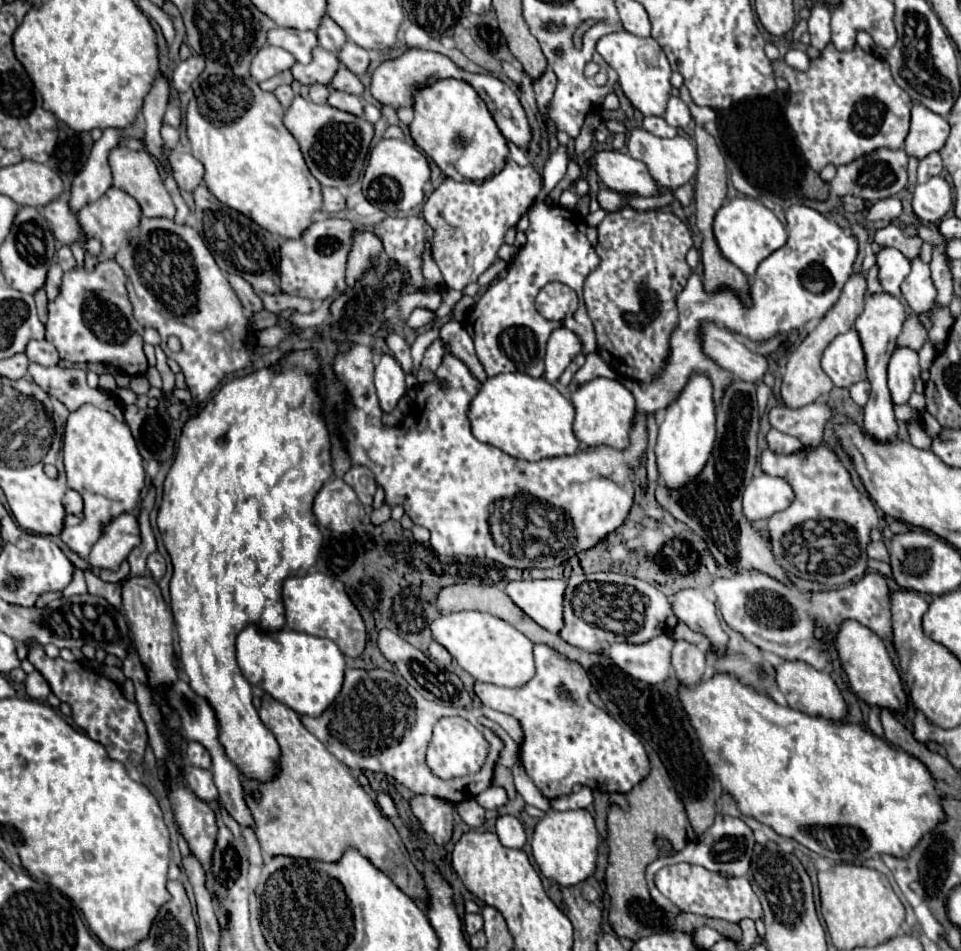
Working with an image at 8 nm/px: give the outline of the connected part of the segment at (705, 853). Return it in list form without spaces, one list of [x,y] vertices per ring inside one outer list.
[[[717,815],[715,817],[715,823],[703,833],[699,835],[697,841],[691,841],[687,843],[687,847],[675,855],[669,855],[669,857],[661,857],[661,859],[655,859],[649,867],[647,867],[647,883],[649,883],[649,893],[653,897],[653,901],[657,905],[661,905],[665,911],[671,911],[675,915],[681,913],[681,909],[677,905],[673,905],[665,895],[659,893],[659,889],[655,887],[653,883],[653,877],[655,873],[663,867],[663,865],[671,865],[671,863],[691,863],[691,865],[701,865],[721,877],[743,877],[747,871],[749,871],[749,863],[751,863],[751,853],[753,853],[753,845],[755,845],[755,839],[753,839],[753,833],[751,829],[741,821],[741,819],[735,819],[735,817],[727,817],[727,815]]]

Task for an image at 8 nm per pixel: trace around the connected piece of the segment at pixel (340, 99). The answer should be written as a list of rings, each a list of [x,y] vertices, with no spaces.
[[[331,91],[329,105],[339,109],[339,111],[353,113],[357,117],[363,115],[363,103],[361,103],[361,97],[357,97],[357,95],[349,95],[349,93],[341,93],[341,91]]]

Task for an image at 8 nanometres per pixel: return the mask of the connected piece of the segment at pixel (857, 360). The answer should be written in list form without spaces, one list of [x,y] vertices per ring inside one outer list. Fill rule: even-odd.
[[[851,329],[843,335],[837,335],[825,349],[821,367],[837,387],[851,387],[853,383],[867,379],[865,353],[859,333]]]

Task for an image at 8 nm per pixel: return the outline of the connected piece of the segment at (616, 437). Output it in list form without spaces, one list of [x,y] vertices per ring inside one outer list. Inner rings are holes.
[[[597,377],[571,391],[571,401],[575,407],[573,431],[577,439],[585,445],[609,445],[613,449],[629,447],[629,429],[635,417],[635,399],[627,387],[617,379]]]

